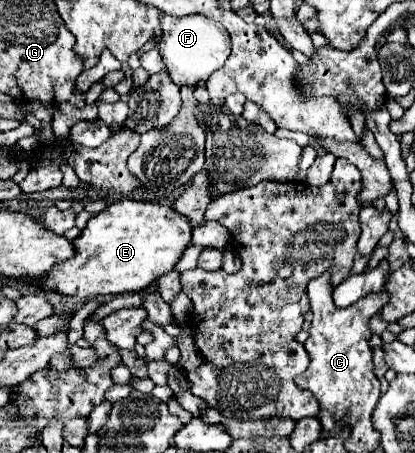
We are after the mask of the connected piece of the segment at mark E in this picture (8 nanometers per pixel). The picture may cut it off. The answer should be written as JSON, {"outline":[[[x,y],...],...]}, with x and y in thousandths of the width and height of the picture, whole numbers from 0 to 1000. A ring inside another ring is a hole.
{"outline":[[[294,439],[260,453],[246,470],[227,475],[198,519],[178,528],[183,563],[169,576],[130,585],[130,594],[101,620],[101,638],[140,642],[154,651],[183,651],[198,660],[236,656],[236,651],[294,651],[294,647],[328,647],[352,638],[381,611],[410,603],[419,585],[439,572],[448,550],[463,541],[463,497],[434,470],[419,470],[405,453],[381,453],[361,444],[328,444],[328,439]]]}

